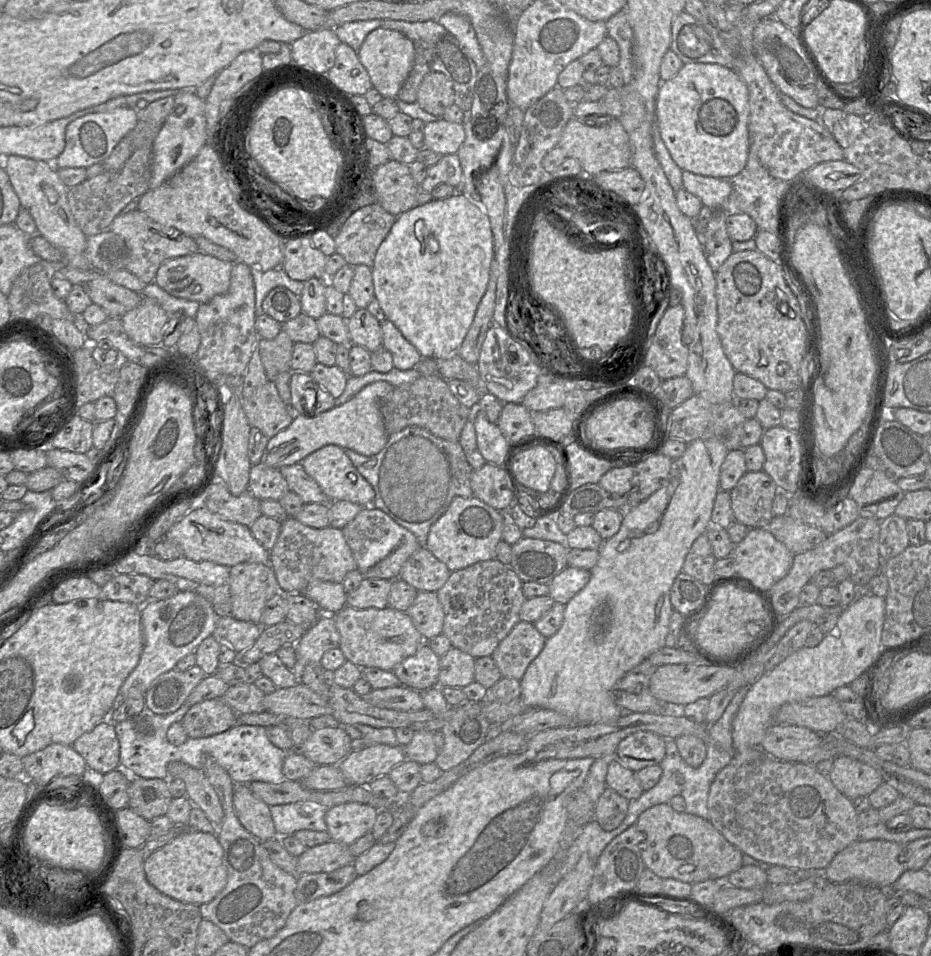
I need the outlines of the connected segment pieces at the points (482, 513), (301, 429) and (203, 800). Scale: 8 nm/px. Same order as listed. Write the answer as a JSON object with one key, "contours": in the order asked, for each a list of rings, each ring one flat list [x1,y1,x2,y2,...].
{"contours":[[[456,496,447,511,430,527,425,548,448,569,457,571,480,561,496,559,496,546,502,540,505,512,476,497]],[[376,381,365,386,343,405,335,406,317,416,293,414,291,424,268,440,261,462,279,469,299,463,312,452,330,444,342,449,351,449,364,456,378,454,389,437,380,411,381,399,390,394,394,388,388,382]],[[171,761,167,766,168,778,180,778,186,787,186,796,199,807,217,827,223,821,223,809,217,793,202,770,181,761]]]}

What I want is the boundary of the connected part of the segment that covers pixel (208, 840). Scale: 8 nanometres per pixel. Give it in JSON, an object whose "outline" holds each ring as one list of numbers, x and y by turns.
{"outline":[[186,829,171,842,147,854,144,871,149,883,163,894,183,903,202,905,211,902,227,883,227,869,223,858,223,848,216,833,206,833]]}

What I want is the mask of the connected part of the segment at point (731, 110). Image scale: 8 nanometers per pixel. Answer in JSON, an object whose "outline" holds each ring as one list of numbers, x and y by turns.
{"outline":[[686,63,683,64,678,73,671,79,662,81,656,98,656,122,658,124,661,138,664,141,672,159,682,171,714,178,731,178,740,173,746,165,749,153,749,94,745,82,730,68,715,63]]}

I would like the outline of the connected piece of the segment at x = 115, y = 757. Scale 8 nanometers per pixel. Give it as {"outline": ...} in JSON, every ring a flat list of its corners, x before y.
{"outline":[[106,719,91,731,83,733,72,744,85,759,88,767,106,774,118,767,120,745,115,731,115,723]]}

